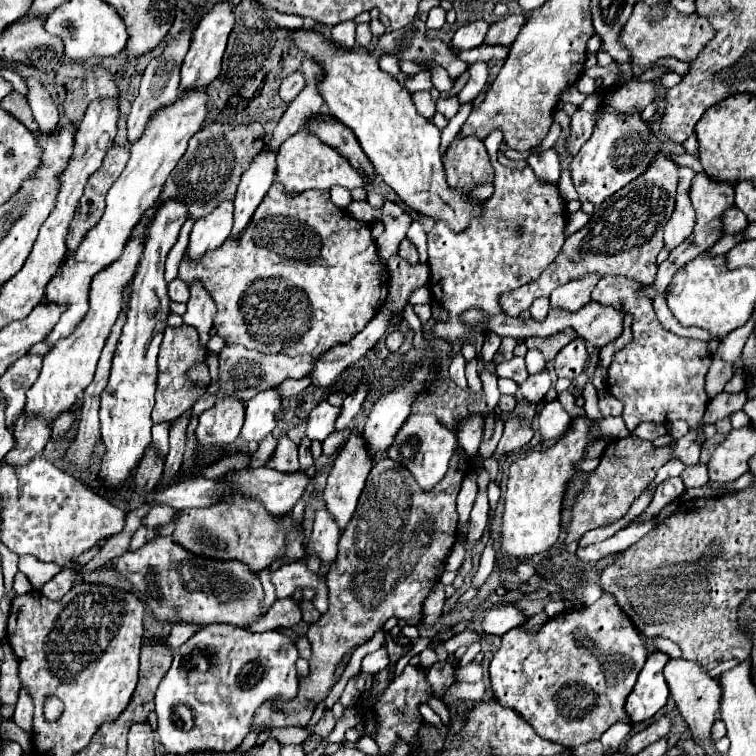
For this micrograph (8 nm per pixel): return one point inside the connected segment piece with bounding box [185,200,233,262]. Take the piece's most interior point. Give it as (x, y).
(208, 233)

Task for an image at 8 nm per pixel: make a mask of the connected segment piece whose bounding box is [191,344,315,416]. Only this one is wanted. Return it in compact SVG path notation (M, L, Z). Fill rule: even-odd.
M227 344L221 350L219 358L221 358L219 380L217 380L217 384L209 386L209 390L203 398L199 398L199 402L191 410L191 416L199 416L201 412L209 410L215 404L215 400L219 400L219 398L237 398L241 402L247 402L255 394L265 392L269 388L275 388L287 378L307 376L313 370L313 364L315 364L315 360L311 360L311 356L289 358L285 354L259 354L259 352L251 352L251 350L247 350L243 346L235 346L235 344Z

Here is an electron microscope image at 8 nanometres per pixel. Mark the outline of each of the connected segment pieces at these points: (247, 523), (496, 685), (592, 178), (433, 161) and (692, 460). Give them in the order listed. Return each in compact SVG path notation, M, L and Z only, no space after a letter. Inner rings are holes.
M241 496L229 498L205 510L203 508L181 510L179 518L175 520L173 540L183 544L183 548L195 552L197 556L203 554L203 556L217 556L223 560L227 558L241 560L249 564L253 572L271 566L271 562L279 560L281 556L285 558L285 562L299 560L299 556L303 556L305 552L301 546L303 532L301 528L293 528L289 516L287 520L271 520L271 514L267 514L259 502Z
M603 594L591 606L563 610L537 636L527 636L523 628L503 634L489 674L493 696L501 706L519 712L545 740L577 748L599 740L617 720L629 722L623 706L645 660L645 640L617 606L617 600Z
M601 108L601 116L591 138L571 160L571 178L581 200L589 200L599 206L607 196L615 194L619 188L629 184L629 180L639 176L639 172L643 172L659 152L659 138L647 128L639 114L613 114Z
M309 28L293 30L289 36L289 42L305 56L315 60L323 68L323 76L319 78L319 92L327 104L329 114L333 114L337 120L341 120L345 126L353 130L357 136L363 152L371 160L375 172L383 178L385 184L389 184L405 204L421 214L445 220L455 232L461 232L461 228L467 228L469 220L479 214L479 204L467 204L465 192L453 192L447 188L445 174L443 174L443 162L439 154L439 128L435 124L427 124L427 120L415 110L415 104L411 100L411 92L397 82L391 74L383 72L379 68L379 62L373 54L369 54L365 48L341 48L333 40L325 38L321 32Z
M687 432L685 436L676 441L672 450L671 448L653 448L651 442L641 440L637 436L611 440L601 456L599 466L591 474L587 474L587 482L575 498L575 504L571 508L571 522L567 528L565 546L577 542L585 532L597 526L607 526L607 524L621 520L629 512L635 498L651 488L657 470L673 457L672 454L686 466L693 466L699 462L700 452L701 448L695 444L695 432Z

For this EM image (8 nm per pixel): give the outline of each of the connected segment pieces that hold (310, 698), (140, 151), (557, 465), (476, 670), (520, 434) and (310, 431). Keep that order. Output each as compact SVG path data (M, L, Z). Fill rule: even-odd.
M457 454L451 460L451 472L435 486L435 492L423 492L411 472L391 458L383 458L373 464L359 498L357 510L341 534L339 554L335 568L329 572L329 610L317 624L309 626L307 638L313 648L309 660L311 674L301 678L299 696L291 704L271 700L279 706L279 712L271 710L271 704L259 708L253 730L305 726L319 702L325 700L333 686L333 672L337 662L351 648L367 642L389 618L397 616L407 624L421 620L423 600L439 582L447 556L457 536L457 510L455 500L461 488L463 472L459 470ZM357 548L369 548L363 558L357 558Z
M205 90L181 94L179 100L171 108L163 108L163 110L155 112L155 116L151 116L151 124L147 124L147 132L143 132L143 136L129 148L129 152L131 152L129 162L127 162L125 170L121 172L121 176L115 180L115 184L107 192L107 208L105 208L103 216L85 234L85 238L81 240L77 250L73 250L71 256L67 256L63 260L61 270L49 280L49 284L45 288L45 298L49 302L65 308L65 312L61 314L55 328L45 336L45 340L43 340L45 344L55 346L61 338L67 338L69 334L73 334L77 324L85 318L85 314L89 310L91 280L95 278L97 272L105 270L109 264L113 264L121 256L135 226L141 222L143 212L155 206L155 200L159 198L159 192L161 192L167 176L171 174L171 170L183 156L183 150L187 148L187 142L191 140L191 136L201 128L201 124L205 120L205 114L207 114L205 104L207 104Z
M577 418L569 426L567 434L557 440L555 446L545 452L531 452L523 460L515 460L509 468L507 494L505 494L505 510L503 524L499 532L501 552L513 560L527 560L535 554L547 552L559 538L559 522L561 522L561 498L567 480L573 476L573 464L583 458L583 448L591 436L587 436L589 420Z
M469 664L469 666L457 670L457 680L474 683L479 682L481 678L483 678L483 670L479 664Z
M509 418L505 422L505 430L503 436L499 440L499 446L495 450L495 454L491 458L499 460L503 456L503 452L511 452L511 450L519 450L525 444L529 444L529 440L533 438L533 430L527 422L519 422L519 418Z
M323 400L319 406L315 406L309 414L307 422L307 438L323 442L333 430L335 430L335 418L339 414L339 408L331 406L327 400Z

